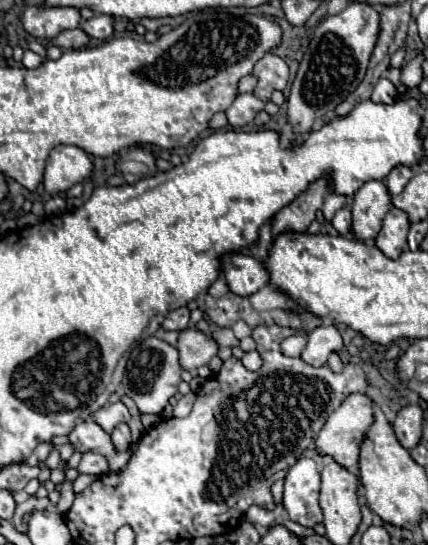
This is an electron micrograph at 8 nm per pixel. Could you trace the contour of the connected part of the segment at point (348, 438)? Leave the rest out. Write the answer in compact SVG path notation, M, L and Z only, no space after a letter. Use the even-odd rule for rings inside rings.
M350 394L340 404L340 408L336 408L328 416L326 424L322 426L320 434L316 436L314 444L316 444L318 454L332 456L336 464L340 464L346 470L354 468L354 472L358 474L358 446L360 446L360 440L364 438L370 422L372 422L372 400L368 396L364 396L364 394Z

